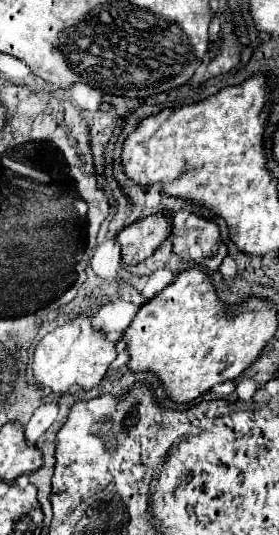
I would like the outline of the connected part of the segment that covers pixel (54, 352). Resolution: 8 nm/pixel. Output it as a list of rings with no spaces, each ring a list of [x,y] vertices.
[[[79,315],[77,319],[65,323],[63,327],[57,327],[55,331],[47,333],[39,341],[35,355],[33,355],[31,369],[33,369],[37,383],[43,385],[43,389],[65,393],[77,387],[91,389],[93,385],[97,385],[103,379],[103,375],[107,373],[115,357],[117,357],[115,341],[107,339],[103,331],[95,329],[89,315]]]

